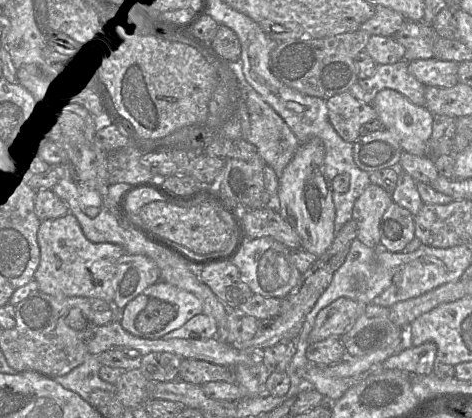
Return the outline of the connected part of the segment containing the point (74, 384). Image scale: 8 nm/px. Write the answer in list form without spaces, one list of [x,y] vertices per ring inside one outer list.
[[[88,353],[81,365],[74,368],[66,375],[52,378],[64,388],[77,393],[84,400],[89,402],[90,394],[94,390],[104,390],[110,393],[114,392],[115,386],[100,378],[100,368],[101,363],[99,357]]]

